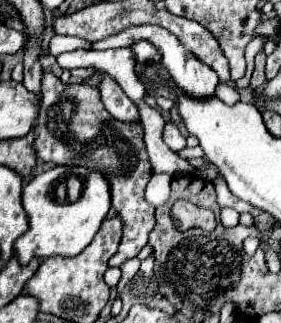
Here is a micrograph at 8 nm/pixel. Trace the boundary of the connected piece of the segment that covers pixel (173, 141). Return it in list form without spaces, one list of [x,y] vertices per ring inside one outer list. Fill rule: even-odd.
[[[173,122],[165,124],[163,140],[165,140],[165,144],[167,144],[171,150],[175,150],[175,152],[179,152],[179,150],[185,148],[185,136],[179,132],[179,128],[177,128]]]

